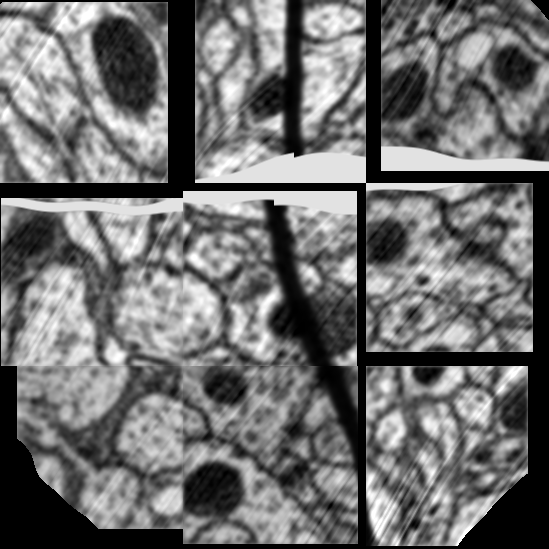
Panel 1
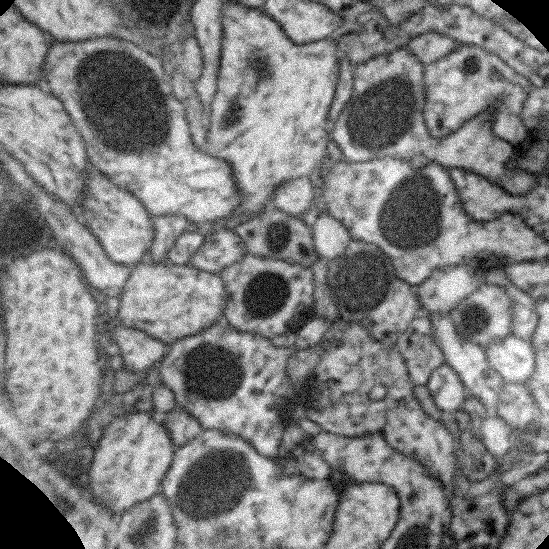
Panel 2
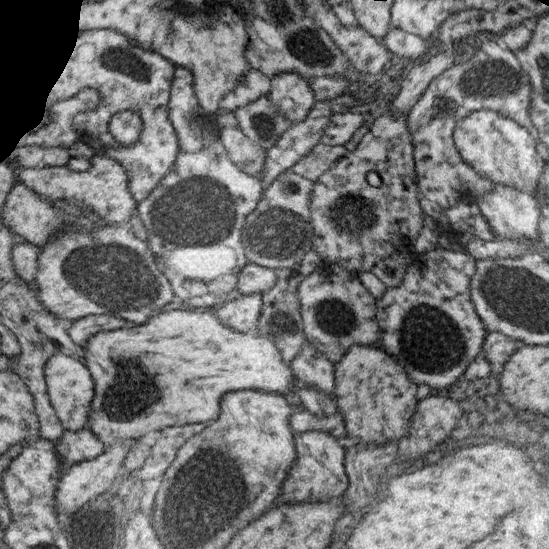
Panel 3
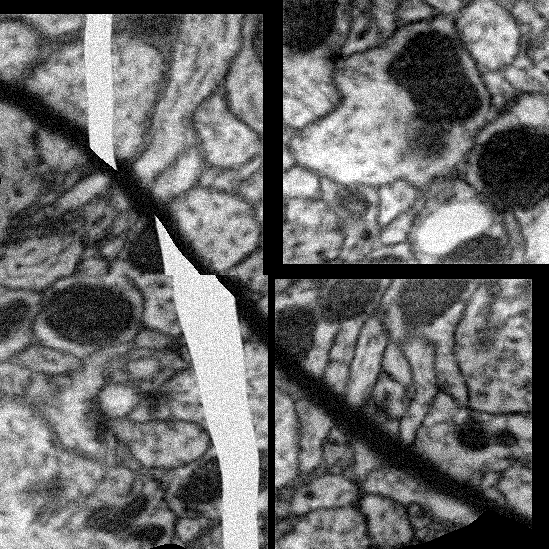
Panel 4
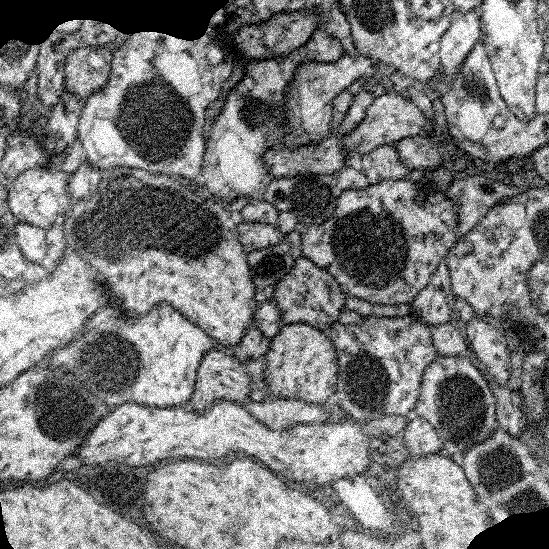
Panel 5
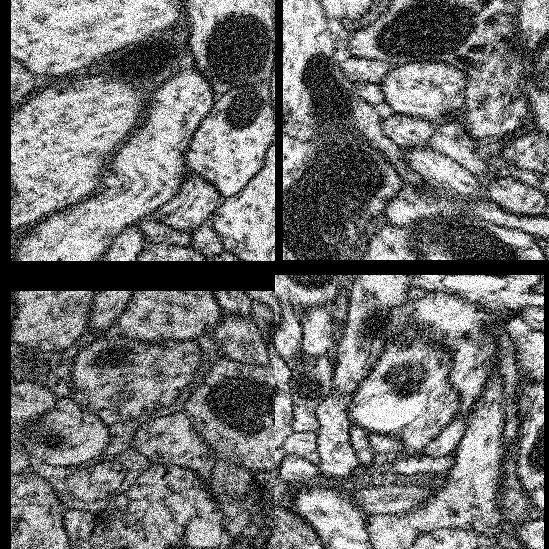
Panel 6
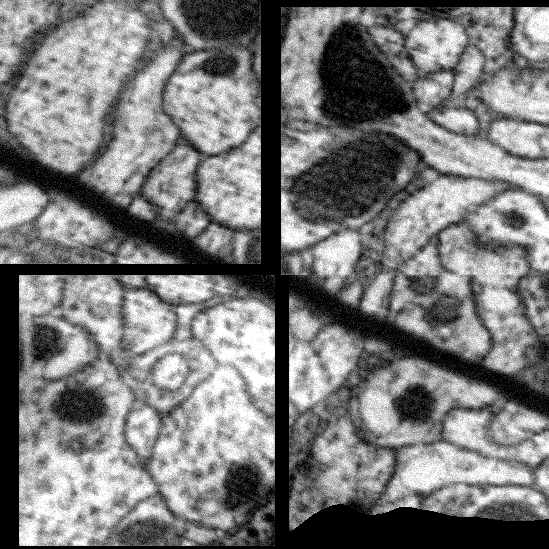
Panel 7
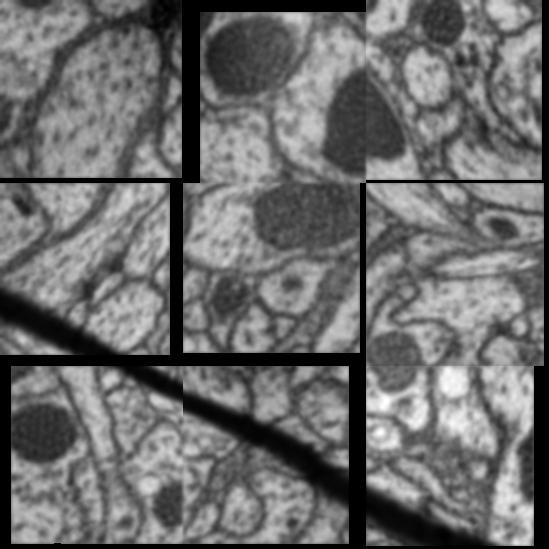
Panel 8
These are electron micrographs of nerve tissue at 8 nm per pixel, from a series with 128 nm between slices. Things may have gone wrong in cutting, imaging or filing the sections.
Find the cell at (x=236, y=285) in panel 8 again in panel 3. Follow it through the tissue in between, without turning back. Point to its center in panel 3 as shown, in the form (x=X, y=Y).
(x=279, y=319)

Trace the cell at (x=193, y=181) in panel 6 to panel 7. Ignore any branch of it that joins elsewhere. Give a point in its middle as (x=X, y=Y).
(x=174, y=183)

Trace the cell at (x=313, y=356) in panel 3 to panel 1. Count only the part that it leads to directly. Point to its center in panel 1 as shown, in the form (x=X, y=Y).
(x=210, y=254)

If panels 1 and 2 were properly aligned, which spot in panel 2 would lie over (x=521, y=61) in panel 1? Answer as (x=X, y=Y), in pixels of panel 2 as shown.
(x=508, y=84)

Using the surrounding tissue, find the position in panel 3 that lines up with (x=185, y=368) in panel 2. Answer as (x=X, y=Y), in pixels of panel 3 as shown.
(x=429, y=367)

